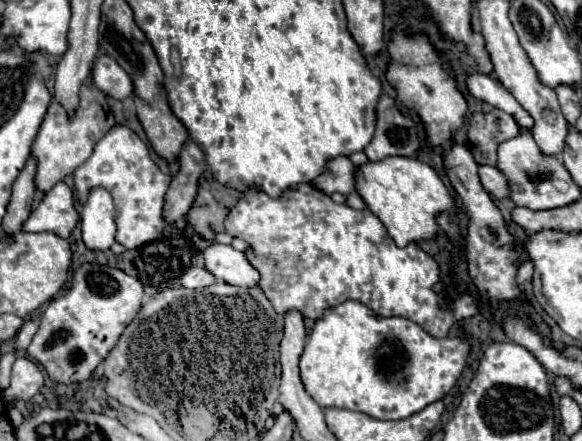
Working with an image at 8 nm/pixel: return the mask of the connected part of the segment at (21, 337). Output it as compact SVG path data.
M34 317L22 325L22 329L16 335L16 349L26 349L30 345L30 339L34 337L34 333L38 329L38 321L40 321L40 317Z

